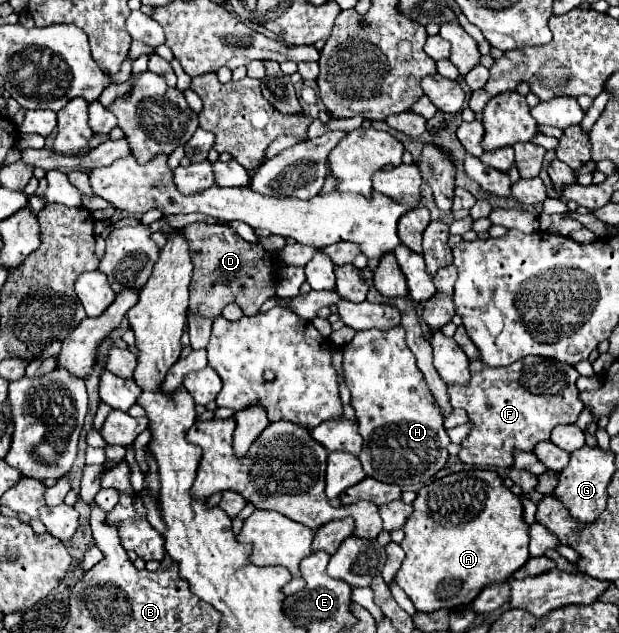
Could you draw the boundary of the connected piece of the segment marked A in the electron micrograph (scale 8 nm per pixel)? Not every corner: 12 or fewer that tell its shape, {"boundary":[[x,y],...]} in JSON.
{"boundary":[[495,471],[417,491],[395,583],[421,613],[469,605],[529,559]]}

